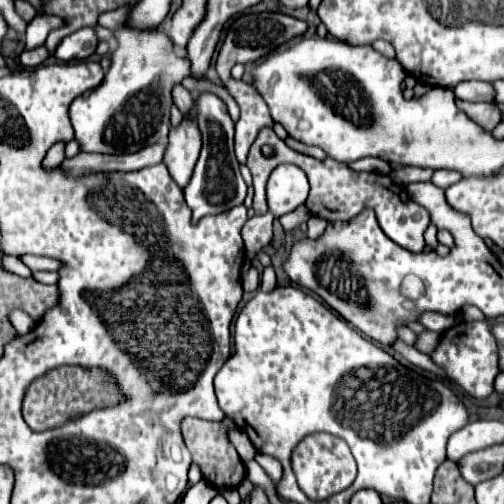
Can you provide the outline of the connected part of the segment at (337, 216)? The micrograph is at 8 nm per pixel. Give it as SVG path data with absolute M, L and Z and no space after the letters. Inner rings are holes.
M263 129L261 137L257 137L257 145L253 145L253 149L249 151L249 161L247 167L251 169L253 175L253 189L255 189L255 197L253 197L253 209L255 215L263 215L267 213L267 195L265 195L265 185L267 179L271 175L271 171L281 165L281 163L295 163L299 165L311 185L309 197L307 197L307 209L317 215L323 217L325 221L349 221L353 219L353 215L357 215L361 209L369 207L375 209L377 221L383 229L383 233L387 237L391 237L391 241L395 241L401 247L407 247L409 251L423 251L425 249L425 241L423 241L423 231L427 229L427 225L431 223L429 213L417 205L415 201L411 201L411 197L407 195L403 185L397 185L391 181L389 175L379 175L379 173L357 173L351 171L345 163L333 161L333 159L325 159L325 161L317 161L313 157L301 155L297 151L293 151L291 147L285 145L285 141L281 141L273 129ZM261 145L271 145L273 147L273 155L265 157L261 153Z

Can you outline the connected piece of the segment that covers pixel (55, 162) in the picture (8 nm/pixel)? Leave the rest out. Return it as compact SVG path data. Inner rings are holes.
M56 143L47 152L47 157L43 161L43 169L47 169L47 171L55 169L55 167L61 165L63 159L65 159L63 157L63 143Z

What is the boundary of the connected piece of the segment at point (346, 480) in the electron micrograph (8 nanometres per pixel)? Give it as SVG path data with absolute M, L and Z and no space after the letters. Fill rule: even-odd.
M313 433L313 435L305 437L293 451L291 461L293 461L293 471L297 475L299 487L313 501L323 501L339 491L345 491L357 475L353 455L349 453L349 447L345 445L345 441L341 441L339 437L333 437L329 433ZM295 463L299 463L299 465L295 467Z

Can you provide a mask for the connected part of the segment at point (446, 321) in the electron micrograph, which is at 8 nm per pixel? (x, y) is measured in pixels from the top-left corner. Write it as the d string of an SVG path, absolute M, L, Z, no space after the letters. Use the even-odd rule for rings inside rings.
M427 313L425 317L421 317L419 323L425 325L429 331L441 333L441 331L447 331L449 327L453 327L455 317L441 317L441 313Z

